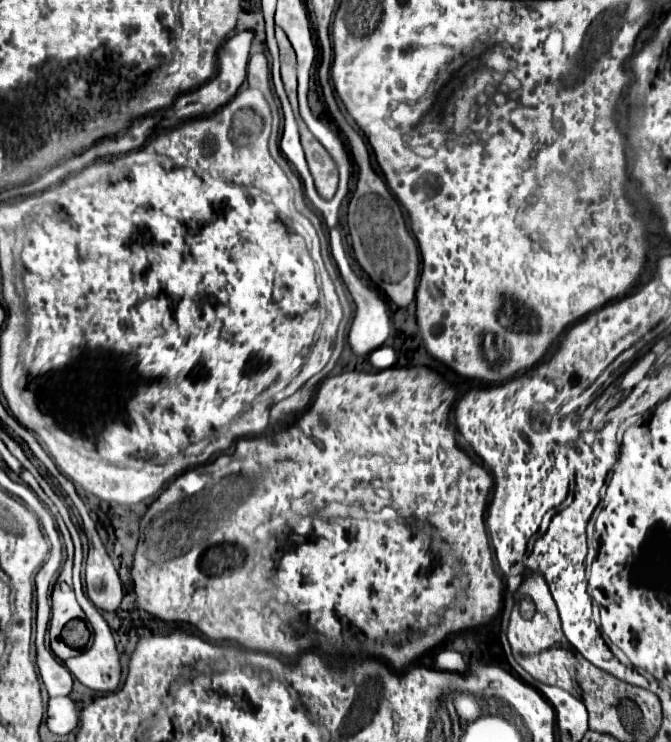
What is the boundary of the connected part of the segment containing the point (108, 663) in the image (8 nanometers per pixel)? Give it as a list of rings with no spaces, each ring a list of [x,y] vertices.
[[[76,575],[74,577],[74,591],[76,591],[76,597],[78,597],[78,603],[80,607],[84,609],[86,613],[86,621],[92,625],[94,629],[94,643],[88,651],[80,653],[78,657],[72,657],[72,659],[66,659],[66,667],[68,671],[86,687],[94,689],[94,691],[104,691],[104,693],[110,693],[118,687],[120,683],[120,659],[118,659],[118,651],[116,651],[116,645],[114,645],[114,639],[112,639],[112,631],[108,627],[108,623],[104,621],[104,617],[100,615],[100,611],[94,607],[94,603],[82,593],[82,585],[80,585],[80,577]]]

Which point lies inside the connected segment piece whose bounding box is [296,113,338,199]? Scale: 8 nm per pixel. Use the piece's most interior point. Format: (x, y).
(323, 170)

